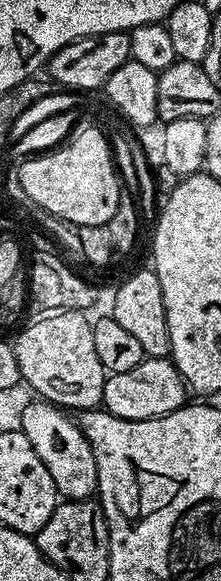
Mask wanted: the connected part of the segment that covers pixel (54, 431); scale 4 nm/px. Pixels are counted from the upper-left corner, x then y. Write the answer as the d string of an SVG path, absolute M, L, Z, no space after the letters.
M43 398L32 401L20 412L18 428L24 432L54 480L57 493L64 500L87 500L96 492L96 463L90 442L82 434L79 423L65 409Z

